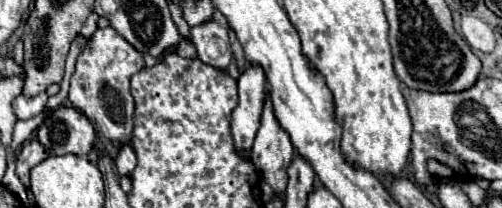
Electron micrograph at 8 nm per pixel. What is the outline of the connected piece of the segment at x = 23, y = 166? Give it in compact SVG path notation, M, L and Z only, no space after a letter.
M30 139L30 141L24 143L24 147L18 153L16 175L20 177L20 181L26 185L26 188L30 186L30 169L36 167L38 163L42 163L48 157L50 157L50 151L44 145L40 145L36 139Z

